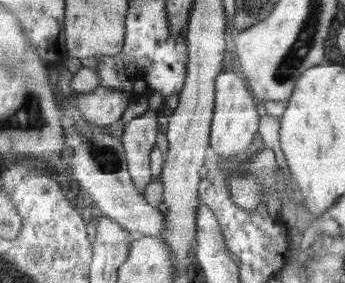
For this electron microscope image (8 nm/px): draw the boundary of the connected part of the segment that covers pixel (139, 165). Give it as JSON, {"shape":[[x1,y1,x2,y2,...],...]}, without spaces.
{"shape":[[149,109,143,116,130,120,123,130,128,167,141,192,145,192,147,184,155,179,151,159,159,138,159,119,158,111]]}

